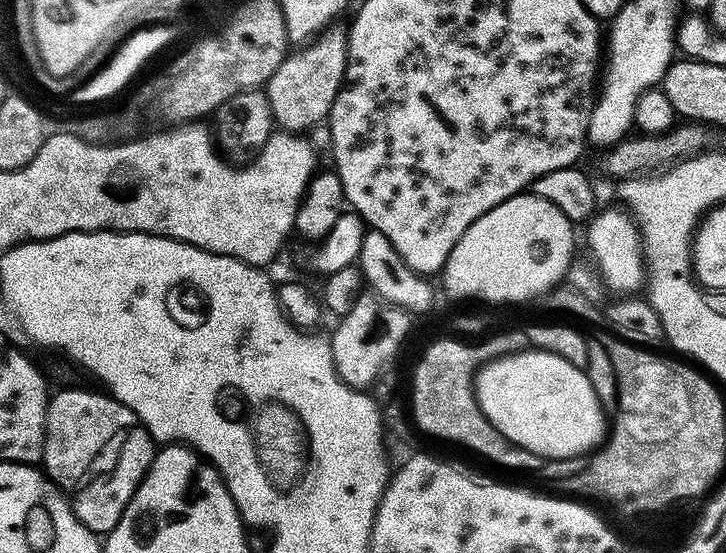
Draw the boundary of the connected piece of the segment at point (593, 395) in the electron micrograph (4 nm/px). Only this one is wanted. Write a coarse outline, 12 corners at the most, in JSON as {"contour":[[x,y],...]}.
{"contour":[[529,350],[480,368],[476,398],[544,462],[608,432],[585,369]]}

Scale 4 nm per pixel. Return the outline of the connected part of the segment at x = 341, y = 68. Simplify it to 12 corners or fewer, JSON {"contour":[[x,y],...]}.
{"contour":[[347,27],[289,55],[270,78],[272,119],[308,134],[348,78]]}

